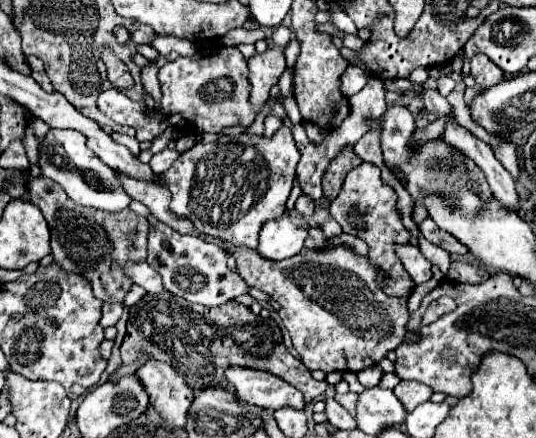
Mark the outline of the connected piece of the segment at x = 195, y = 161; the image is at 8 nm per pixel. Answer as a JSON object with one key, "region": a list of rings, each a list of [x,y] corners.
{"region":[[[281,127],[273,137],[265,135],[241,135],[231,141],[215,141],[215,143],[197,143],[165,171],[159,175],[159,181],[163,187],[171,191],[171,213],[177,217],[189,219],[197,231],[201,231],[207,237],[223,239],[223,249],[255,249],[259,229],[265,221],[277,219],[285,213],[287,197],[293,189],[293,177],[295,177],[295,165],[299,161],[299,151],[293,141],[291,129]]]}

